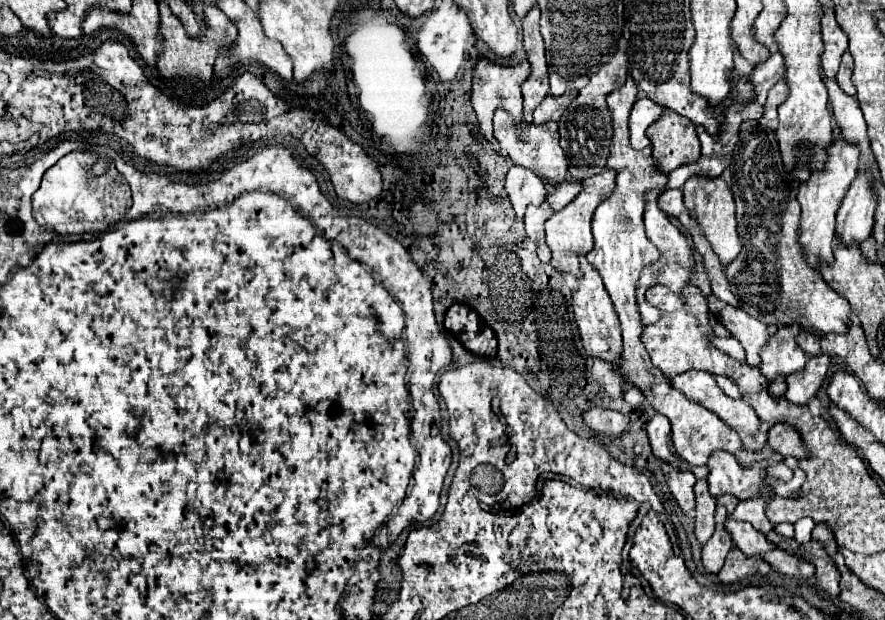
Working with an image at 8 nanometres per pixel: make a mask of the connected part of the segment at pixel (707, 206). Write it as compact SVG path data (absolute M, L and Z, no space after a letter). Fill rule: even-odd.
M692 175L684 187L684 205L692 211L692 215L696 217L696 221L700 223L706 239L710 241L714 253L718 255L718 259L728 265L730 261L734 261L740 253L740 239L736 233L736 207L734 207L734 199L730 189L726 187L726 181L722 177L710 179L704 175Z

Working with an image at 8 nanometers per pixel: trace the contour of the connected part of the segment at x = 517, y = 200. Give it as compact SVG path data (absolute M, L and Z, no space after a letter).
M512 167L506 175L506 191L516 217L522 219L528 205L542 205L546 199L546 187L542 179L524 167Z

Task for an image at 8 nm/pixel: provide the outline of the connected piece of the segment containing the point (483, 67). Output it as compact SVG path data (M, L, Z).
M478 59L476 67L474 67L474 77L472 77L472 107L474 107L476 115L478 115L482 135L494 145L496 151L500 151L500 145L498 145L498 141L492 135L492 115L494 115L494 111L498 107L502 107L510 115L522 117L522 93L520 93L520 85L526 81L528 75L530 75L530 65L526 61L514 63L514 65L500 65L500 63L492 63L488 59Z

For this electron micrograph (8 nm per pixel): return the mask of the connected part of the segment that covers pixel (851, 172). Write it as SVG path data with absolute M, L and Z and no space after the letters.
M834 137L834 145L830 147L830 161L826 161L826 169L822 173L814 173L806 185L800 185L798 189L798 203L802 207L802 227L800 227L800 243L804 247L806 257L810 263L818 263L824 259L826 263L834 261L834 219L836 211L840 207L842 197L846 195L852 179L858 173L858 145L850 143L842 137Z

